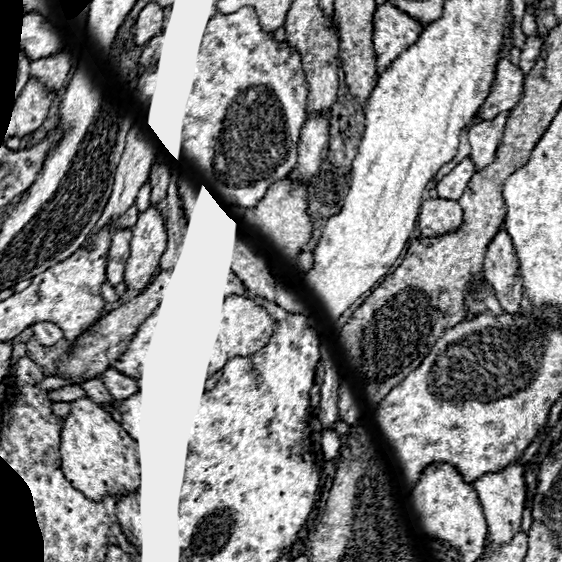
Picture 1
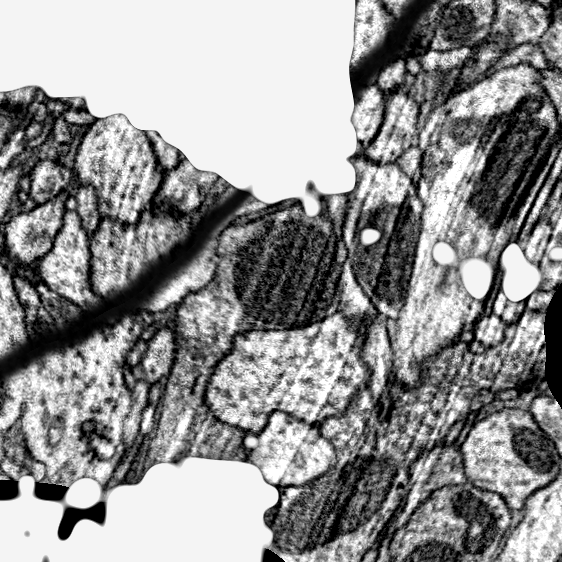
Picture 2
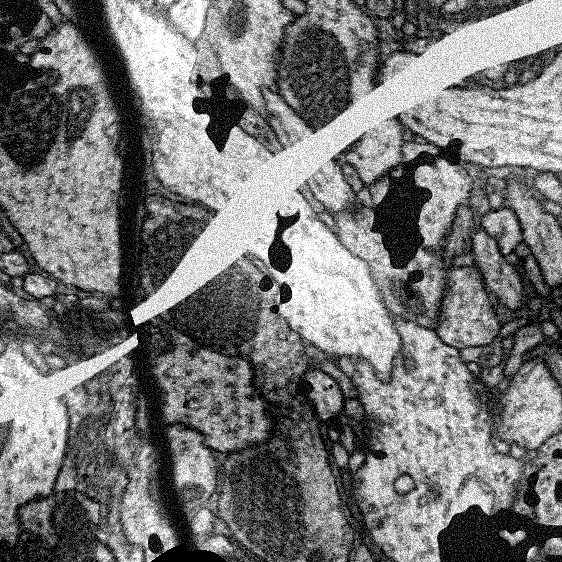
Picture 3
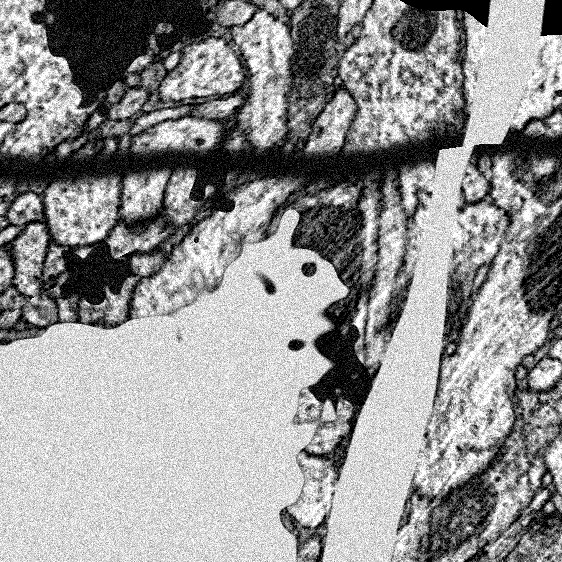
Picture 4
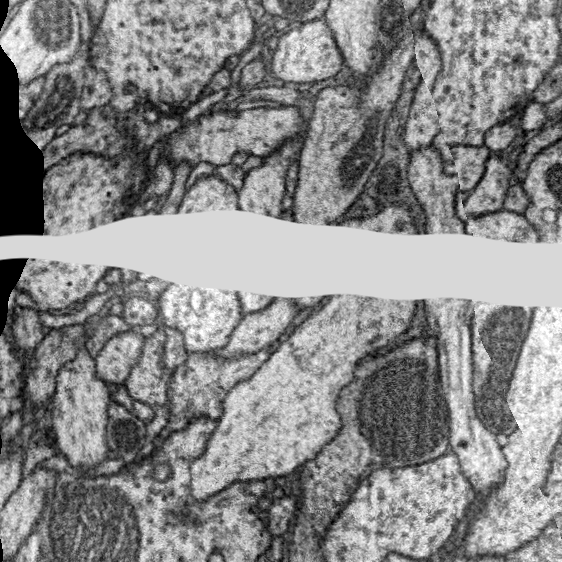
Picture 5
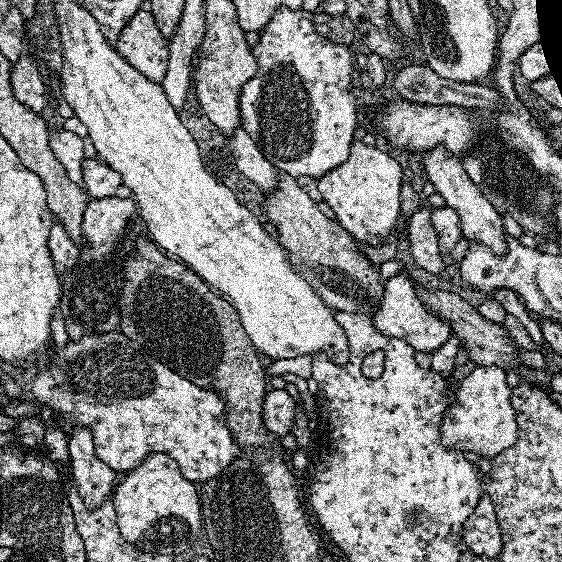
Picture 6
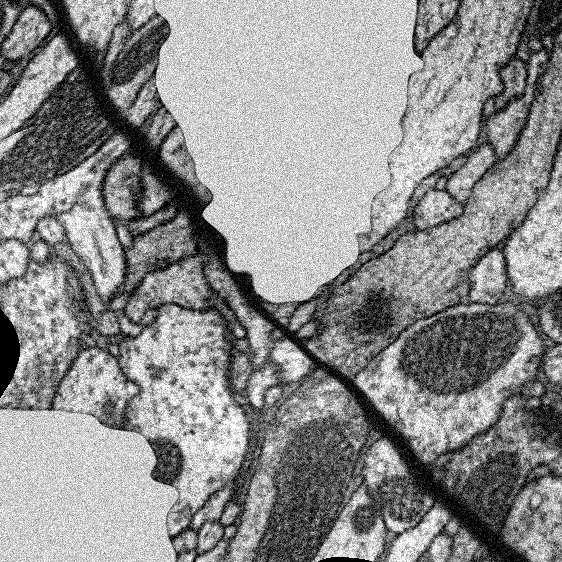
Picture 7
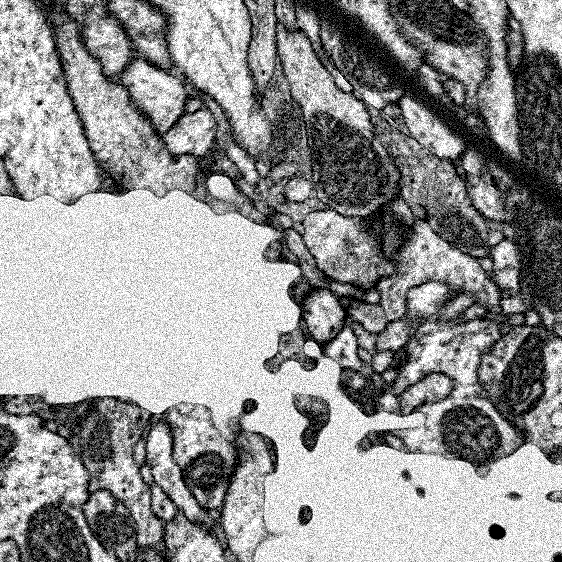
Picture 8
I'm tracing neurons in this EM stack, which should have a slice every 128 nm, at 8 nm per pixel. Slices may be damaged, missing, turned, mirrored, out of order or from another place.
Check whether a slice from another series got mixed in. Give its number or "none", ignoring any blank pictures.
none

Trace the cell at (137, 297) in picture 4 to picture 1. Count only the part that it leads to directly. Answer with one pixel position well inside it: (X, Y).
(417, 122)

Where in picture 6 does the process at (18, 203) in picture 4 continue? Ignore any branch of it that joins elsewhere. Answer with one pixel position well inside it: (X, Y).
(446, 222)

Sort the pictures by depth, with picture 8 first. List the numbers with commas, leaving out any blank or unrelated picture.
8, 7, 1, 6, 3, 2, 5, 4

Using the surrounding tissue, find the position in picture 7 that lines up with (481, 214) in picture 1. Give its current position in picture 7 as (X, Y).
(484, 221)

